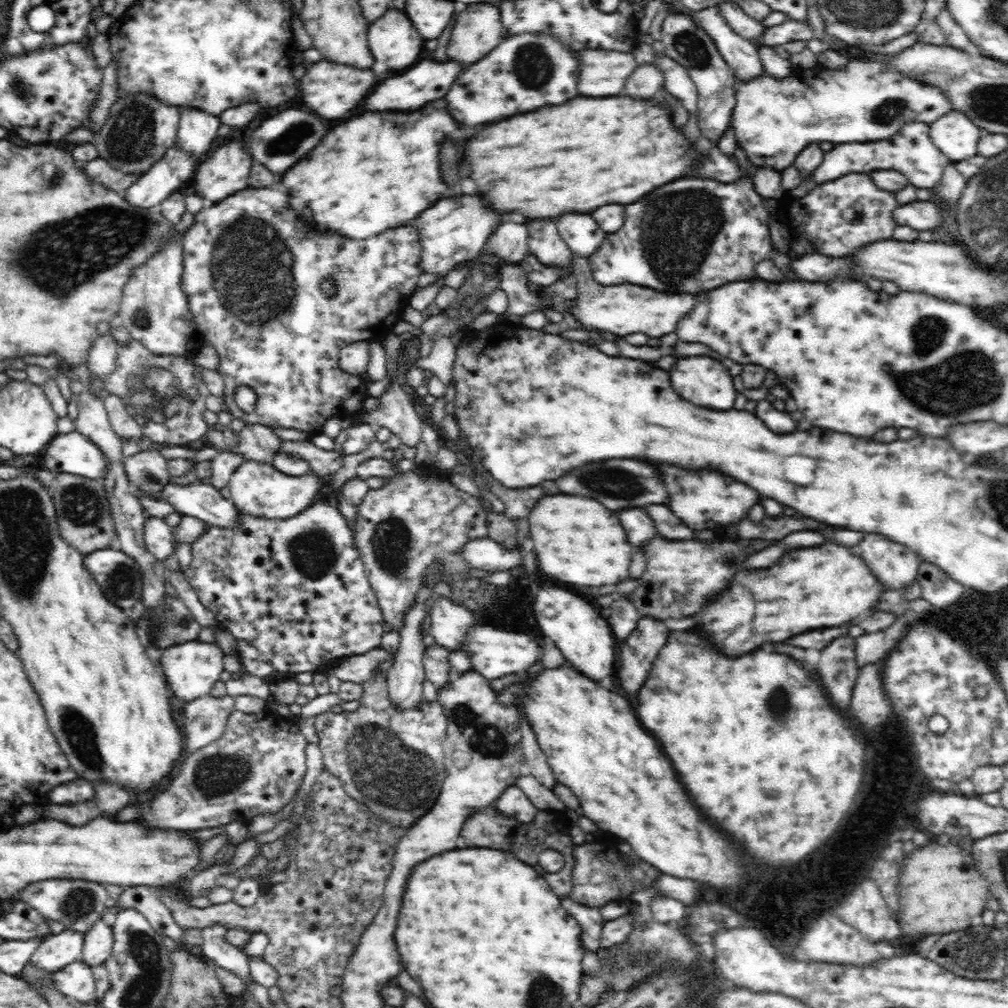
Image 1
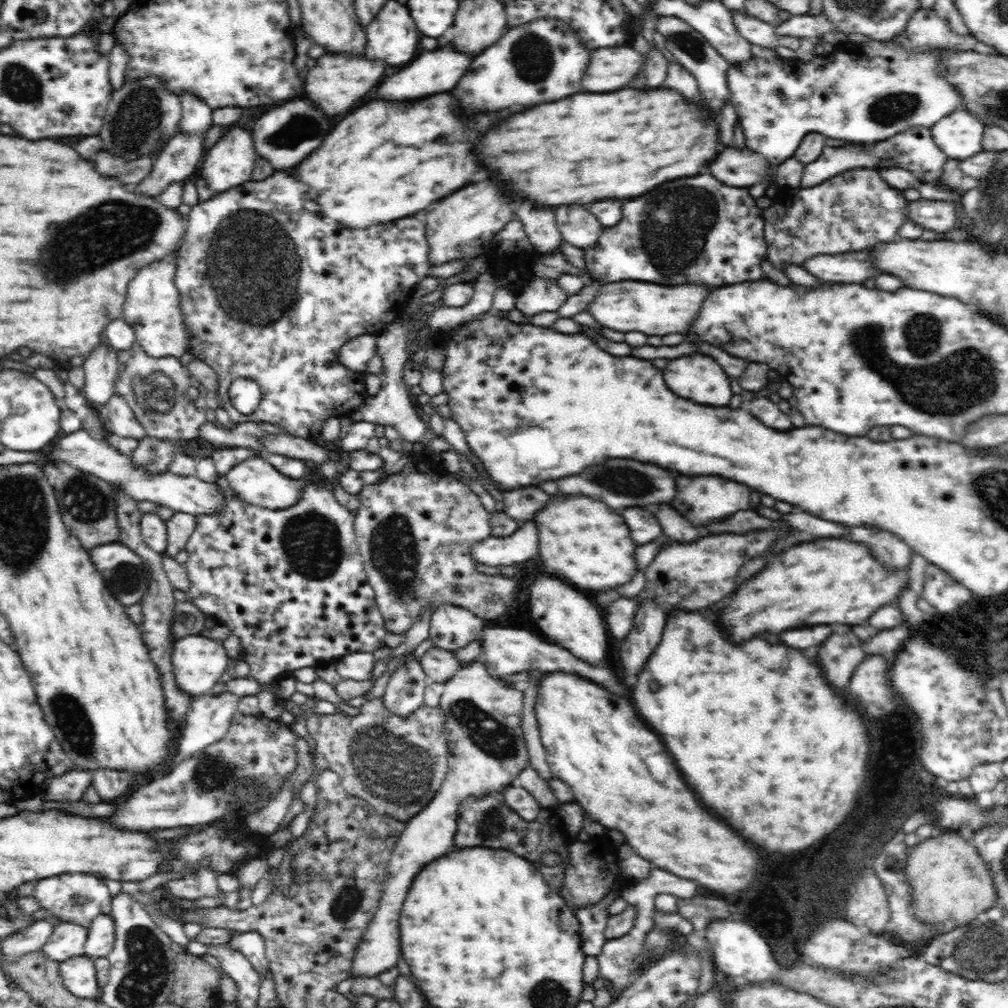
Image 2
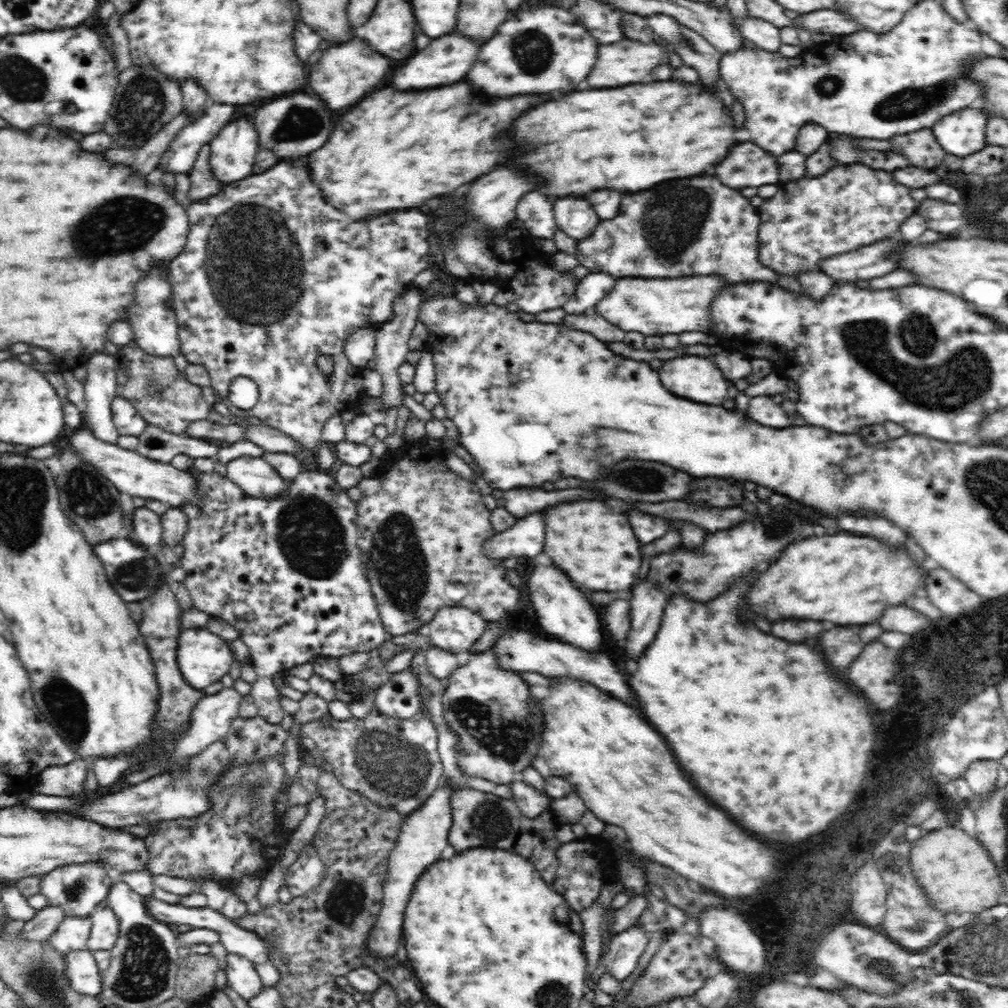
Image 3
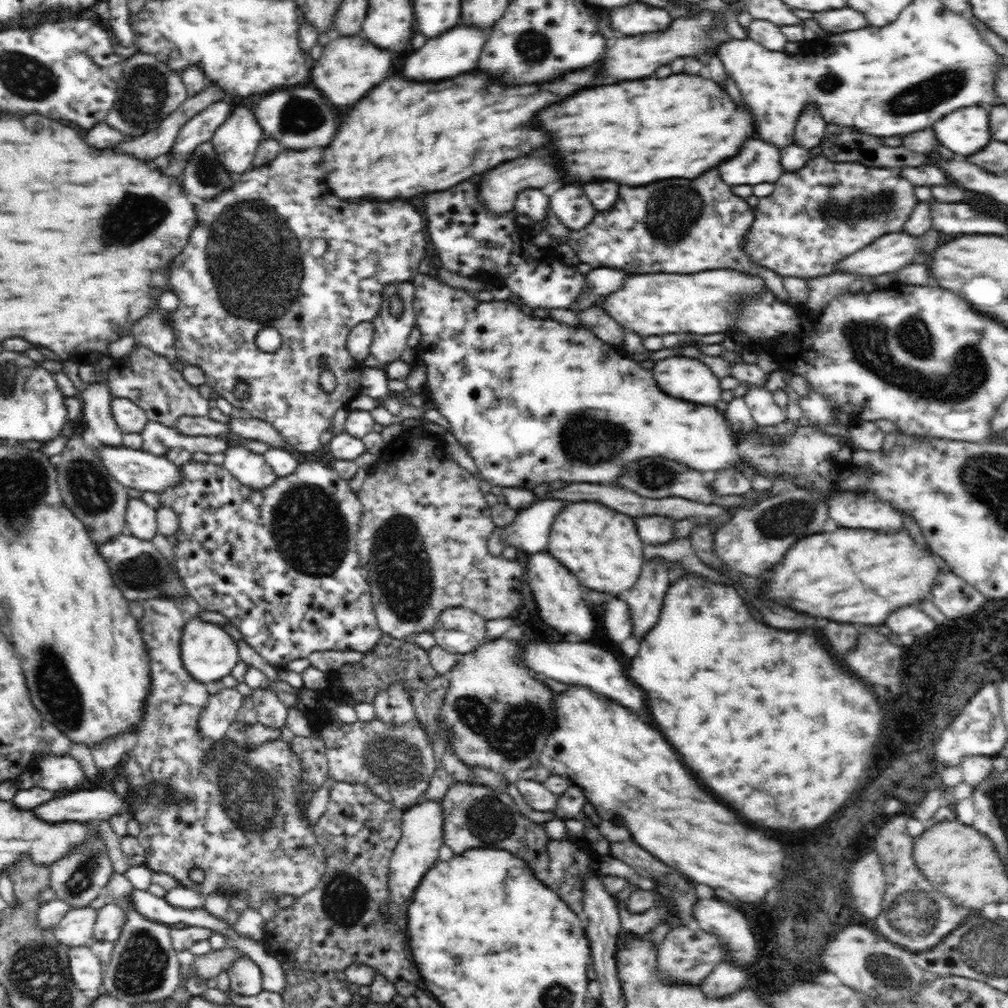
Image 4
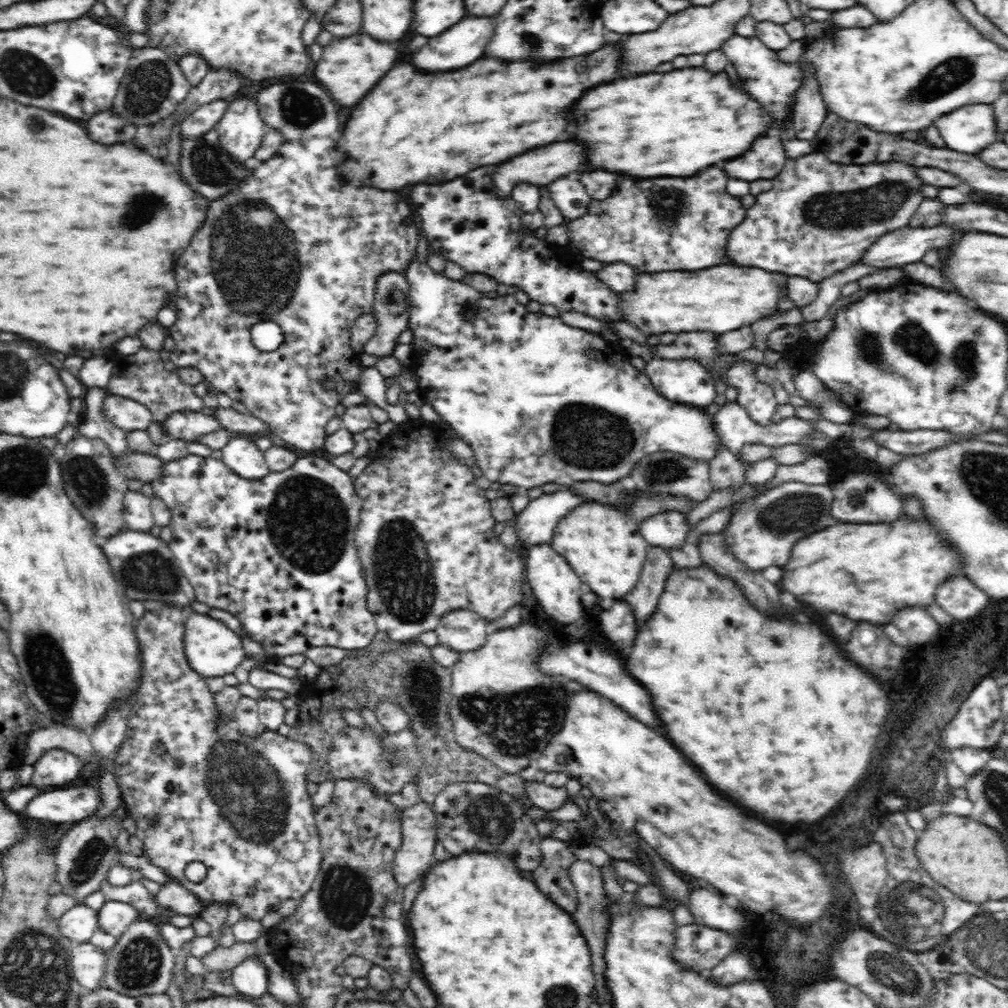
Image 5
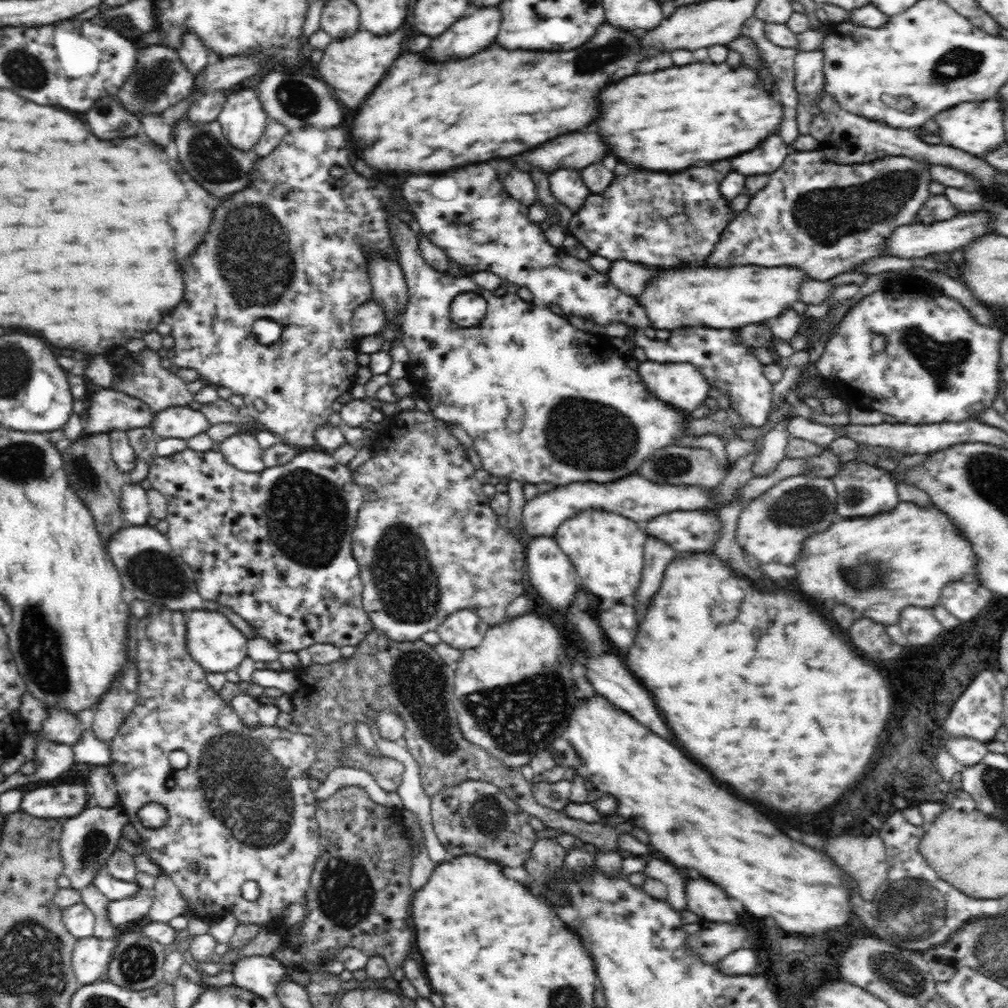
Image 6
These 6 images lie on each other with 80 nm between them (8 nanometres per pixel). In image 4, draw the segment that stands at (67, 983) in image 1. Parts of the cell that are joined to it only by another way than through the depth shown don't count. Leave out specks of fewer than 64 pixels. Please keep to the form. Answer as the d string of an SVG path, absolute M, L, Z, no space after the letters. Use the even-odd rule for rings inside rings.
M90 946L69 948L69 972L76 988L94 994L103 985L103 965Z

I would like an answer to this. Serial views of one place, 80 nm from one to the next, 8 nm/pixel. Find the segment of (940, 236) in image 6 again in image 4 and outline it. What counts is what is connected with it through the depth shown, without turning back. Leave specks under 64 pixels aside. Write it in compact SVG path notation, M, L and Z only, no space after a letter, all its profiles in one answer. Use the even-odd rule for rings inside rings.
M903 231L888 233L843 259L838 270L858 278L876 278L918 262L922 254L920 235L914 237Z

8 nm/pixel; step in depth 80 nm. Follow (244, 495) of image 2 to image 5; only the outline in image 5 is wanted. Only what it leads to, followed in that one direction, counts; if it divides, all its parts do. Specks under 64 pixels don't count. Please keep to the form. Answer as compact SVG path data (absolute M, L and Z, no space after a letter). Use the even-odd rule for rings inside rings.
M234 438L221 451L224 464L244 479L263 479L272 472L265 462L265 454L256 447L255 442Z

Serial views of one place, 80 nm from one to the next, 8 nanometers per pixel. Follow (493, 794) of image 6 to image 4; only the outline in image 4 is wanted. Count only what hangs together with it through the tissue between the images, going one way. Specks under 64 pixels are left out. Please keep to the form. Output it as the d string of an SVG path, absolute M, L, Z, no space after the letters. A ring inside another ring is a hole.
M470 783L453 784L442 797L441 806L444 813L443 839L446 846L450 846L455 854L462 854L468 849L493 848L511 852L514 856L525 860L539 879L544 880L549 872L549 854L547 846L550 840L544 829L546 822L534 822L526 817L518 808L512 798L501 790L487 787L486 785L474 785Z

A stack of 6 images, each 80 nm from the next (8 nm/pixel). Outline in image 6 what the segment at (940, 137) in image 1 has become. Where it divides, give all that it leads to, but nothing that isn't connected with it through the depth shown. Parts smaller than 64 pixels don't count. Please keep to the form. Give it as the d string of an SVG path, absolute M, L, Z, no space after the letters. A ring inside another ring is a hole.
M996 99L987 101L964 101L944 109L935 117L942 136L942 144L950 144L954 148L960 148L964 152L970 152L974 156L982 156L984 152L995 150L1000 144L1006 143L1004 136L1004 117Z

